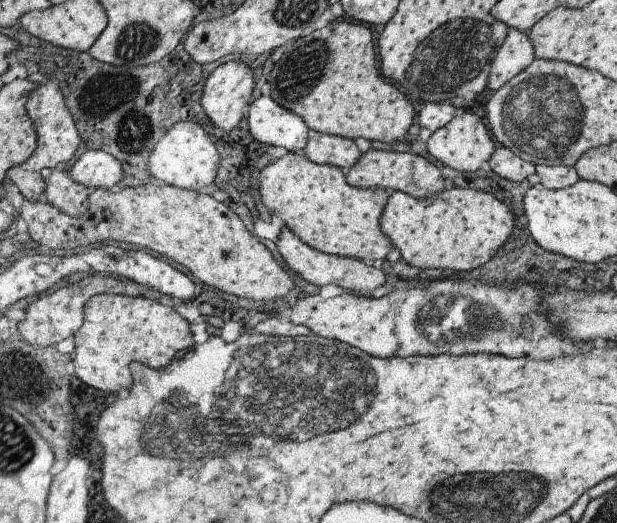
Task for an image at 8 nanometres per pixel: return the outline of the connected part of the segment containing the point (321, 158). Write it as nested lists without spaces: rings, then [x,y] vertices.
[[[314,130],[304,153],[317,164],[330,164],[351,170],[364,155],[356,141],[342,136],[333,136]]]

